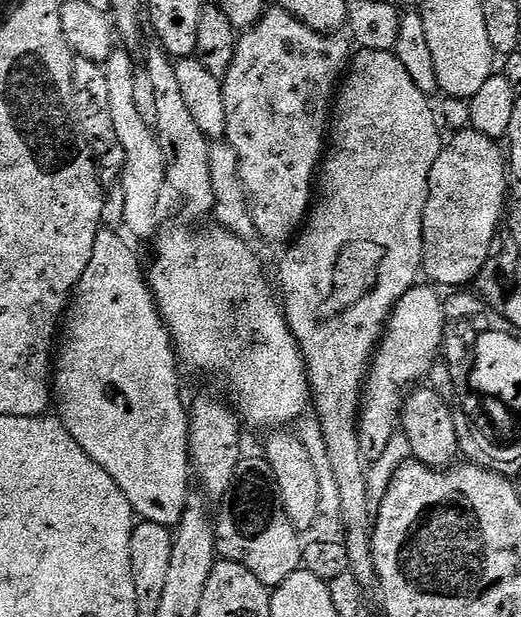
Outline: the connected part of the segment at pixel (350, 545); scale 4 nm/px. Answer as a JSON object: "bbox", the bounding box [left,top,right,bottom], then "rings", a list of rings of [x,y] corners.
{"bbox":[279,50,445,589],"rings":[[[360,50],[350,60],[329,120],[329,146],[321,164],[317,202],[312,206],[301,234],[290,244],[287,256],[279,263],[279,283],[283,286],[281,303],[287,324],[307,363],[313,411],[319,414],[317,422],[329,449],[333,477],[337,477],[337,493],[341,493],[341,524],[347,530],[341,539],[349,553],[350,571],[364,589],[378,588],[379,578],[371,548],[373,499],[371,503],[367,496],[367,471],[363,468],[365,452],[359,441],[361,396],[369,364],[383,338],[391,310],[406,291],[416,286],[418,279],[415,278],[421,275],[423,214],[429,197],[429,173],[433,161],[437,161],[445,146],[444,136],[439,136],[441,123],[431,102],[421,89],[417,89],[394,51]]]}

